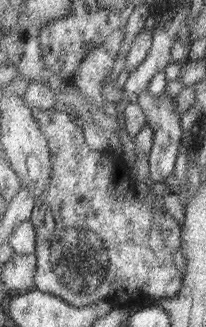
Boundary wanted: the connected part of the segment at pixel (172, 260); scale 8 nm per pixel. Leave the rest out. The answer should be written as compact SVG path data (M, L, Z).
M33 107L32 115L48 138L53 165L50 187L42 194L40 199L36 200L36 207L33 209L31 218L31 223L35 226L35 231L37 232L37 249L35 254L38 261L38 269L35 276L37 290L56 295L58 298L68 302L68 304L72 304L78 308L92 306L102 300L110 300L114 305L118 305L118 307L135 307L136 302L147 297L157 300L176 298L182 292L186 272L185 249L182 247L182 226L176 221L176 217L170 215L165 208L161 210L152 203L143 202L138 199L135 182L127 179L128 173L131 170L128 164L124 162L117 152L111 149L96 151L94 148L91 148L86 141L84 130L76 122L73 114L66 112L64 108L42 110L38 109L38 107Z

